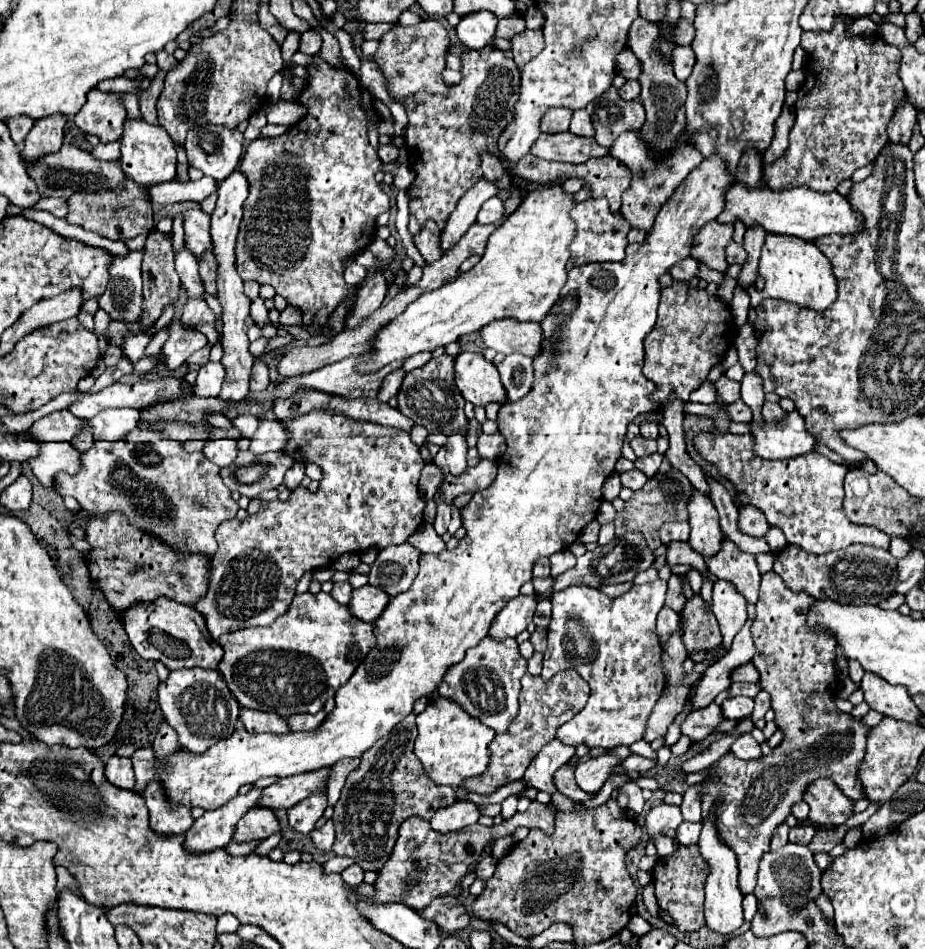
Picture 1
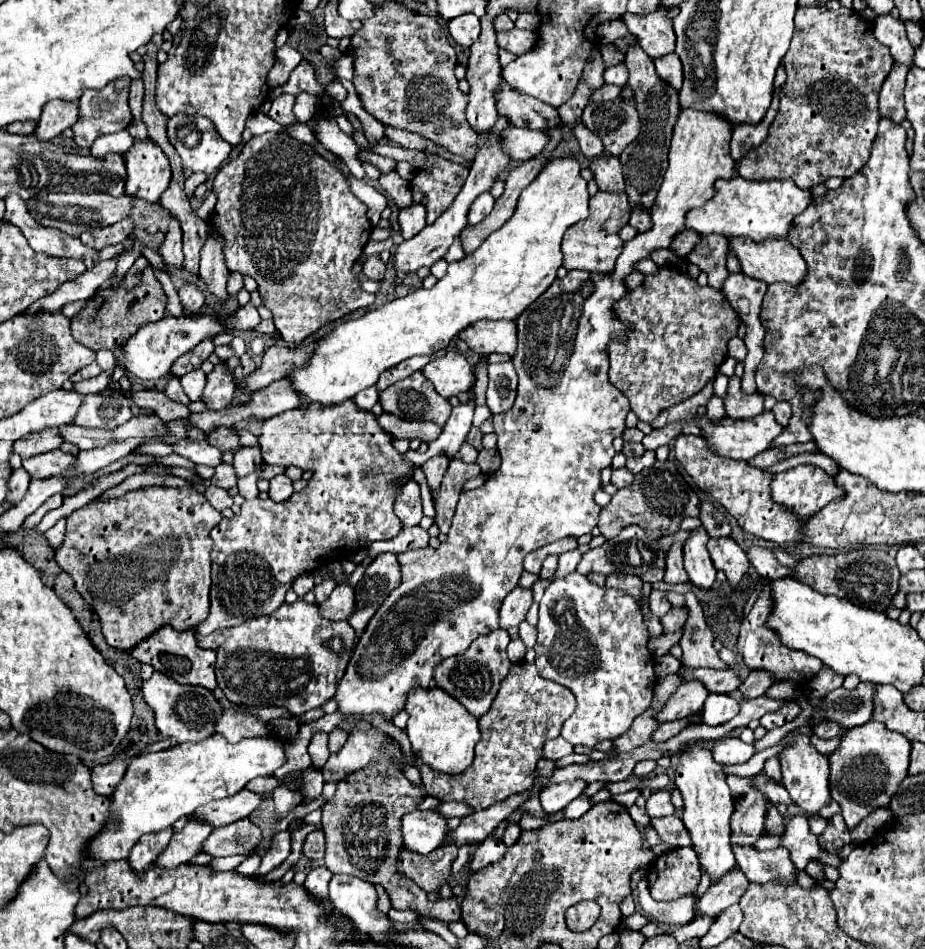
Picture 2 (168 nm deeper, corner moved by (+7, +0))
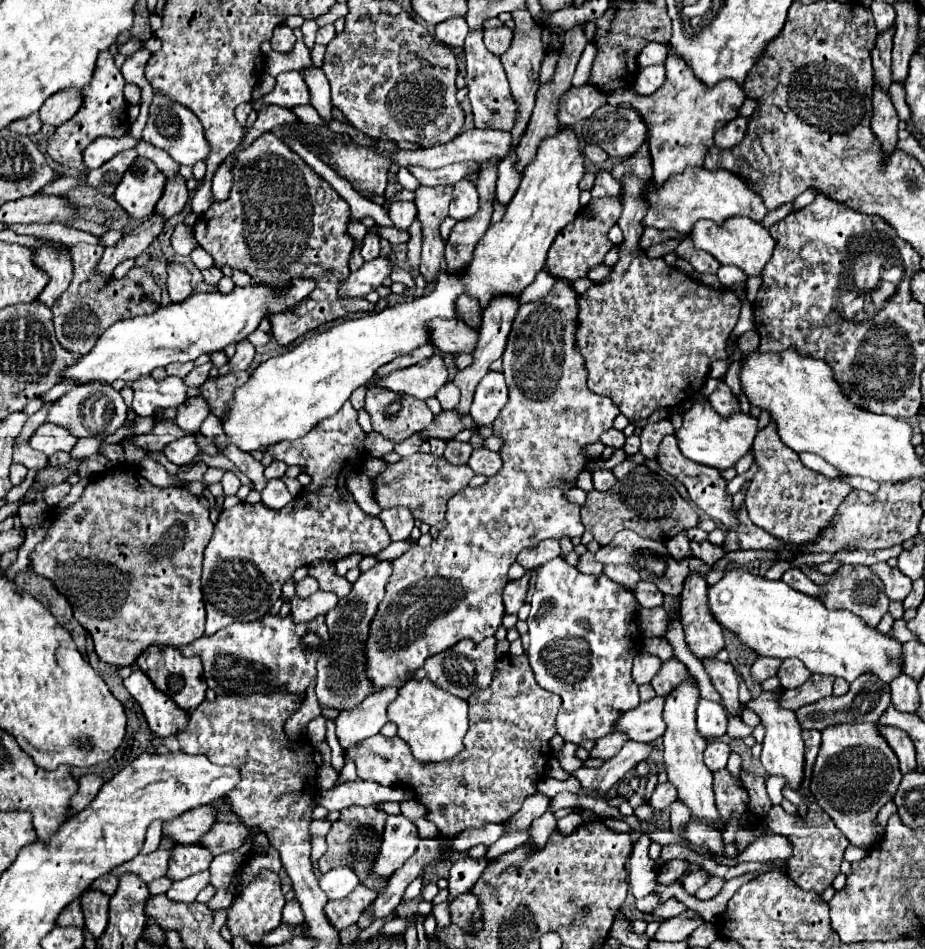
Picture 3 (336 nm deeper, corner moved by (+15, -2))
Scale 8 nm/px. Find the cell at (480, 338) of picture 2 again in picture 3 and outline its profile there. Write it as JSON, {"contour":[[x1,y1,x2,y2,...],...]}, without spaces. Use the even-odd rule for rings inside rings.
{"contour":[[432,320,428,324,430,344,440,352,474,352,478,332,472,332,460,320]]}

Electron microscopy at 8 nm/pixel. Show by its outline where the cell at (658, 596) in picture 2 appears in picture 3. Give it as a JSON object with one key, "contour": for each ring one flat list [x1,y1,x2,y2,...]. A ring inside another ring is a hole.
{"contour":[[640,580,634,588,634,596,638,600,638,604,642,608,656,608,656,606,662,606,662,598,664,594,656,588,654,582,648,582,648,580]]}

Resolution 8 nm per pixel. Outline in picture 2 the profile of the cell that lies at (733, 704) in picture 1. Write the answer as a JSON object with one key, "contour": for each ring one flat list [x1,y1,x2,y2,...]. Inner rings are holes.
{"contour":[[710,694,704,702,704,710,702,710,702,720,710,726,718,726,724,724,728,720,732,720,740,710,738,700,734,700,728,694]]}

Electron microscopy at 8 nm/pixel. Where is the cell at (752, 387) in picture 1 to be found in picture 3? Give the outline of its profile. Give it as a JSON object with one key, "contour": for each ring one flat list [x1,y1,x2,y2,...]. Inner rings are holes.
{"contour":[[750,276,750,278,746,280,746,296,748,296,750,302,756,300,756,292,758,292,758,288,760,288,760,284,762,284,762,276]]}

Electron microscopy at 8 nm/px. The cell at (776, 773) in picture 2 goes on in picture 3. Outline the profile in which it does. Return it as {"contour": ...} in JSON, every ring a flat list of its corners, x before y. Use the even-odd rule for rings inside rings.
{"contour":[[816,802,808,804,806,816,788,814,784,808,772,806,764,820,770,832,786,836,790,840,792,856,786,862,786,872,802,890,822,894,828,886,832,886,834,878,840,874,842,854,848,846,848,840,844,840,844,834,836,828,836,824,832,824,832,818]]}

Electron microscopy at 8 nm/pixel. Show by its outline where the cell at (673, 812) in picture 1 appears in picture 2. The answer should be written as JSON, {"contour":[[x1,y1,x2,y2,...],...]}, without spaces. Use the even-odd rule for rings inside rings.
{"contour":[[668,790,654,792,646,802,646,812,650,818,664,818,664,816,674,814,674,806,670,802,670,792]]}

